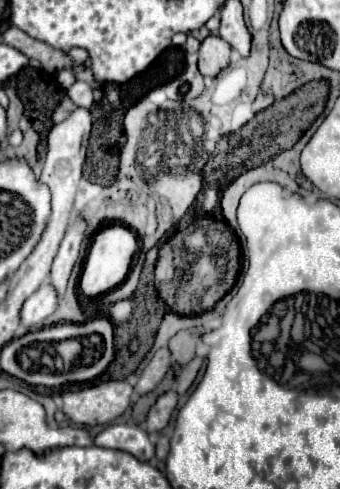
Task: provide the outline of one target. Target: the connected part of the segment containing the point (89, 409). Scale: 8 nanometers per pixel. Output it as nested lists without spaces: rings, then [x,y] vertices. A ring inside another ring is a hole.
[[[110,380],[78,392],[64,392],[64,414],[82,426],[112,422],[130,406],[134,388],[126,380]]]

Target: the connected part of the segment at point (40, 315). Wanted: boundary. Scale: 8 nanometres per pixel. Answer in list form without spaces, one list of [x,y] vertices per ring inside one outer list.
[[[44,282],[22,306],[22,324],[26,328],[34,328],[42,324],[44,318],[48,318],[58,308],[56,288],[52,288],[50,282]]]

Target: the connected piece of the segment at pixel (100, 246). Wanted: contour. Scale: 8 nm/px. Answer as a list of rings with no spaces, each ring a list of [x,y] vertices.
[[[120,224],[102,228],[94,236],[90,250],[88,250],[88,256],[86,256],[86,262],[84,262],[84,270],[82,270],[82,276],[80,276],[82,294],[86,294],[88,298],[94,298],[94,296],[100,296],[100,294],[116,288],[124,280],[124,276],[128,274],[136,250],[138,250],[136,236],[130,228],[120,226]]]

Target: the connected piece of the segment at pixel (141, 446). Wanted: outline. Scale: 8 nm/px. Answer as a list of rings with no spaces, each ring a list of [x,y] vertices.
[[[112,424],[94,438],[94,444],[102,448],[130,452],[144,462],[150,462],[156,456],[156,448],[148,432],[136,424]]]

